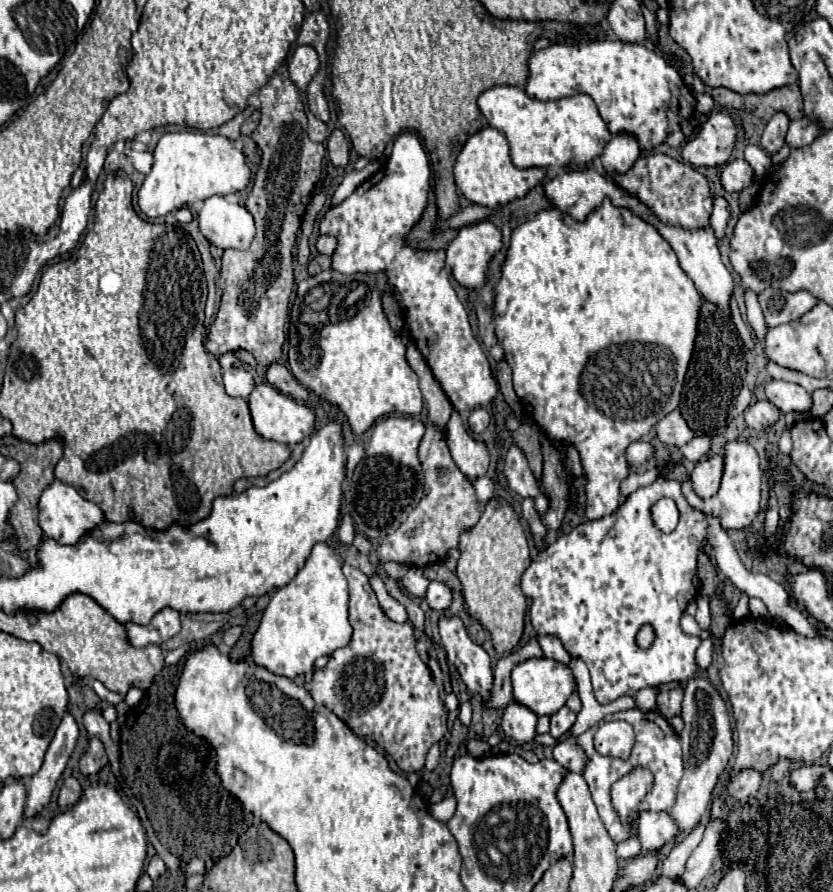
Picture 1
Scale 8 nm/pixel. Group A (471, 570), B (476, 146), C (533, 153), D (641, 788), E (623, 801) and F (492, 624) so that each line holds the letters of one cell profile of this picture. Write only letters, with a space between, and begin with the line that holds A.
A F
B
C
D E

